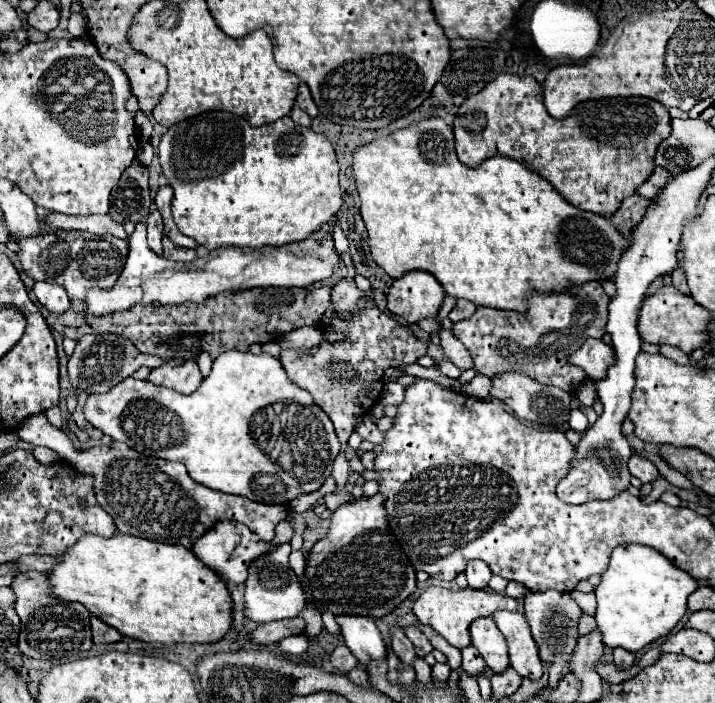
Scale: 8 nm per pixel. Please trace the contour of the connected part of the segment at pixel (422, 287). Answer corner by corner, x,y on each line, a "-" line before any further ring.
409,271
395,279
387,293
387,309
409,323
437,315
445,297
439,281
427,271

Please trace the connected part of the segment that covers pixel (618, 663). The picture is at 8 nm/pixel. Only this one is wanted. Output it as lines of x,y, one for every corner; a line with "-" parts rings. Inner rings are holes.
615,649
613,651
613,663
617,669
629,669
635,661
635,655
629,653
629,651
623,651
623,649

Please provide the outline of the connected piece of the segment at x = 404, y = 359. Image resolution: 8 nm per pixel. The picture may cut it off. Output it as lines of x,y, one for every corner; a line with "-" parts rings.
341,279
331,291
331,309
319,321
325,343
313,349
285,349
279,359
287,377
309,391
315,405
329,415
341,443
347,443
353,433
355,419
369,413
373,403
379,401
383,371
399,363
413,363
427,353
427,343
417,339
407,327
397,325
387,313
379,311
371,293
363,309
357,309
359,297
361,291
355,283

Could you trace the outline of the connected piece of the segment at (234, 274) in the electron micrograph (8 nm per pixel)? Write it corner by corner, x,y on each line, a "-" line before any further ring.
139,223
129,235
129,257
123,273
111,289
93,287
87,291
85,309
79,315
111,315
115,311
125,311
135,303
149,305
181,305
187,301
203,303
209,297
223,291
245,291
253,287
307,287
315,281
331,277
339,267
339,255
333,247
333,237
327,229
319,229
309,239
283,245
283,247
263,247
263,249
237,249
237,247
219,247
203,259
191,263
171,261
163,255
157,255
147,245
147,227

